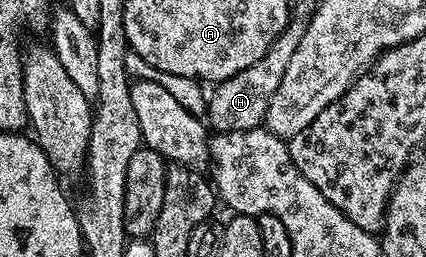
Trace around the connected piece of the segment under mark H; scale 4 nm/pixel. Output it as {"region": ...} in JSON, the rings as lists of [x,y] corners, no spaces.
{"region":[[[292,19],[287,27],[280,32],[279,38],[268,48],[267,54],[260,59],[255,66],[249,66],[247,70],[240,71],[239,74],[229,79],[220,81],[213,92],[207,98],[205,116],[212,131],[218,132],[242,132],[244,129],[260,127],[264,121],[267,106],[279,88],[283,73],[287,70],[287,65],[291,62],[291,57],[295,54],[296,47],[303,40],[306,33],[306,19]]]}

